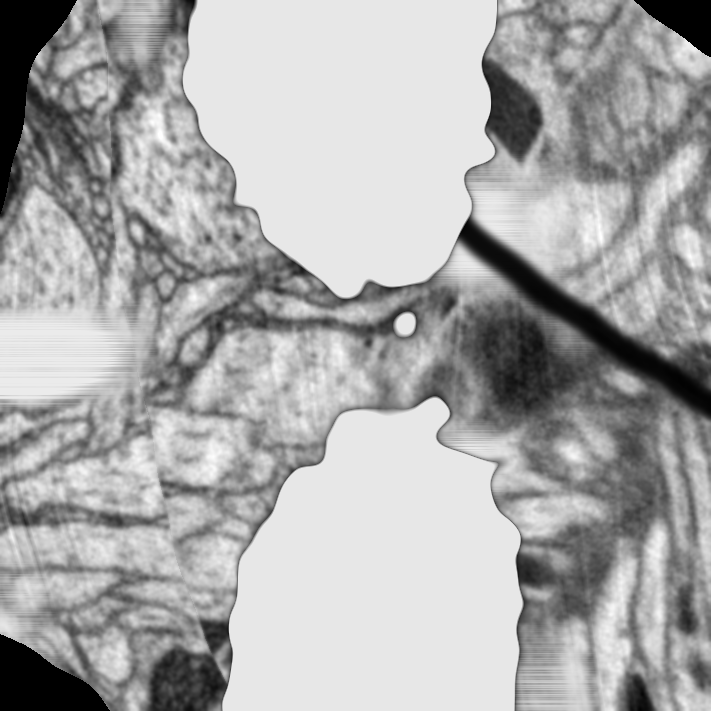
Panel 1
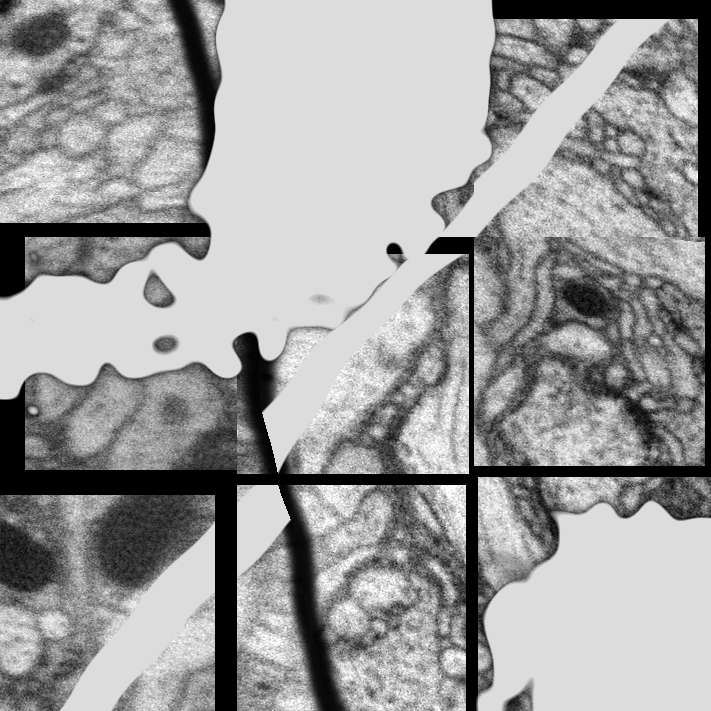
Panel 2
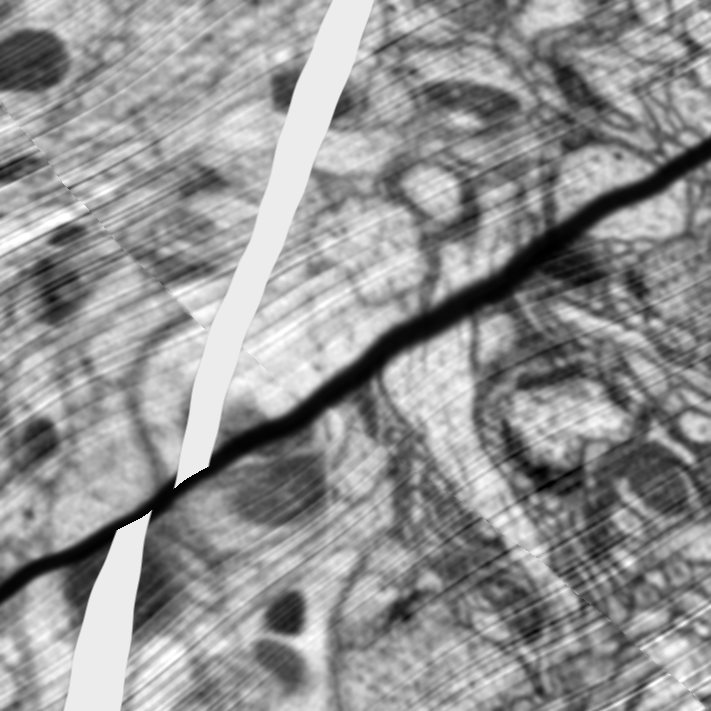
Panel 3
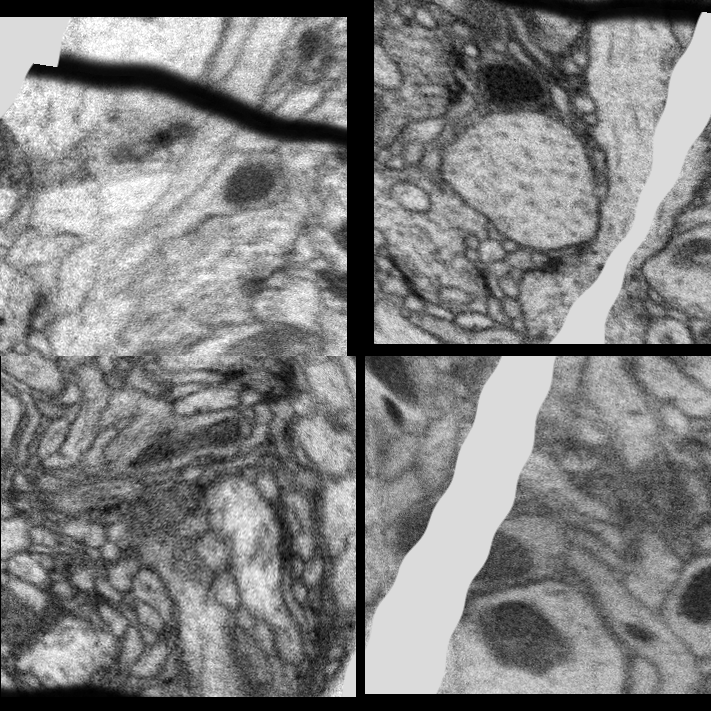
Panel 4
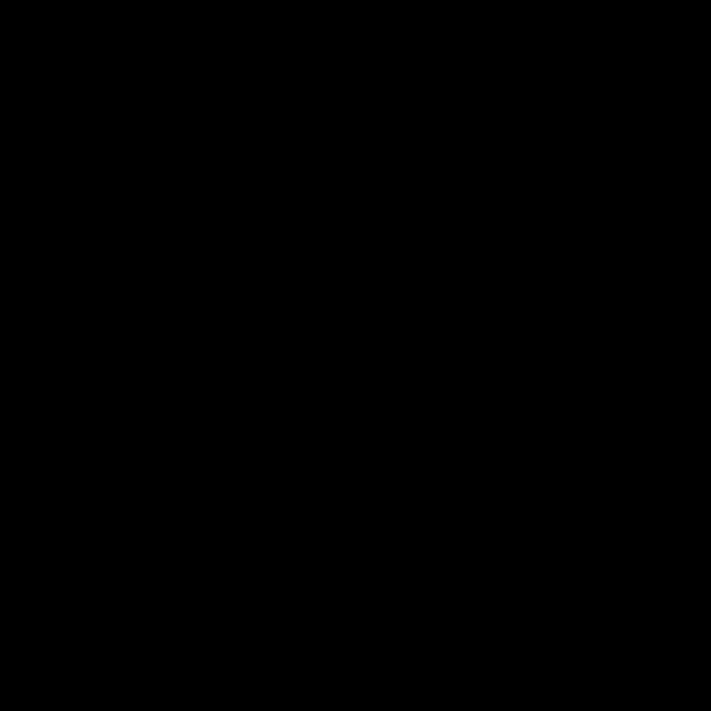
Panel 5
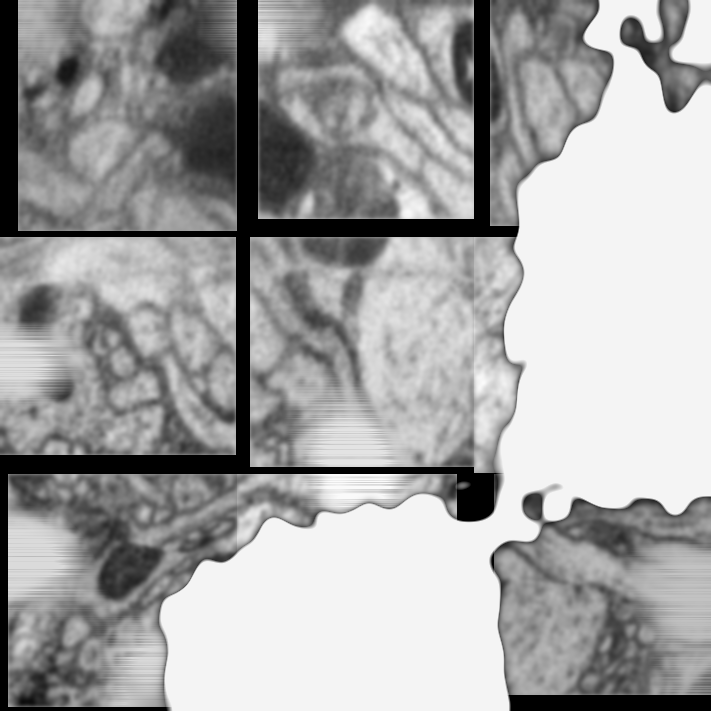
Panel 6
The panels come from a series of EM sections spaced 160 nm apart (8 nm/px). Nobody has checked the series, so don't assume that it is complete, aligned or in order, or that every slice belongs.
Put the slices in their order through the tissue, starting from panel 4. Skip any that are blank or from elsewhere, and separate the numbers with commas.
4, 3, 2, 6, 1

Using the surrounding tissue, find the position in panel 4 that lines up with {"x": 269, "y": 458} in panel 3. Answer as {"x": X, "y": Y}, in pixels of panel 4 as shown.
{"x": 502, "y": 604}

